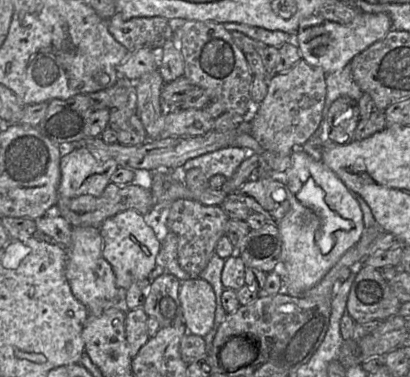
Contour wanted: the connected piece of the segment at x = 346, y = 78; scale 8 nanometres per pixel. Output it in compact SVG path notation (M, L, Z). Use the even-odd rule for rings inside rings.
M348 63L339 71L326 73L326 99L323 108L323 118L327 117L327 113L332 103L341 96L348 96L358 101L363 92L352 76L351 64Z

